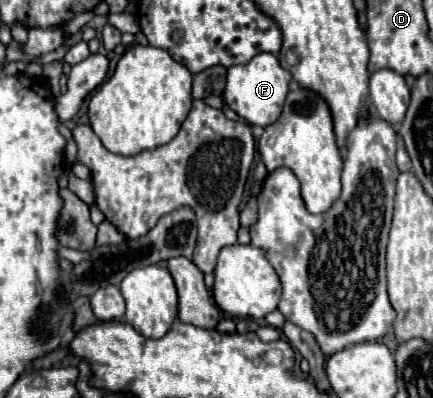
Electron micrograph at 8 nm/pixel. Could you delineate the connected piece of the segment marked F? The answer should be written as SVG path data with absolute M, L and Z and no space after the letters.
M259 53L247 65L231 65L227 69L227 83L223 97L227 105L251 125L267 127L275 123L283 111L285 97L289 93L291 73L279 65L279 59L273 53Z

